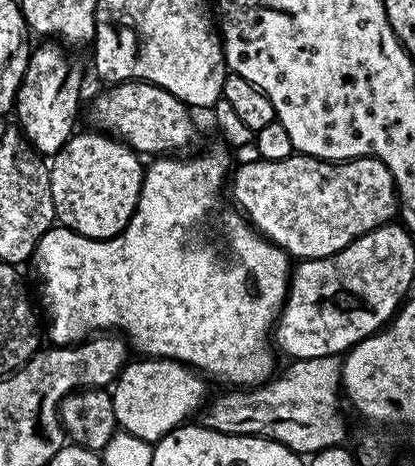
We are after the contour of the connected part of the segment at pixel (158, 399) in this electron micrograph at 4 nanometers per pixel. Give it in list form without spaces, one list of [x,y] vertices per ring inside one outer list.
[[[137,357],[134,363],[133,360],[126,362],[125,368],[121,370],[121,374],[117,376],[111,387],[118,428],[148,443],[156,443],[167,433],[171,433],[186,421],[192,420],[193,414],[197,410],[197,414],[202,410],[203,404],[206,402],[204,382],[206,383],[206,380],[192,367],[174,359]]]

